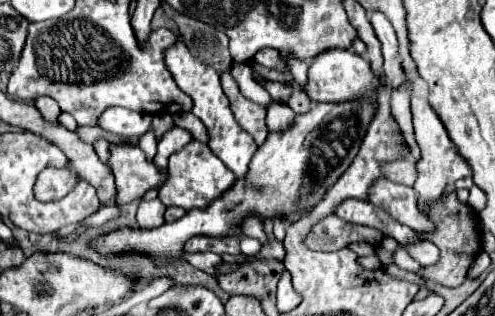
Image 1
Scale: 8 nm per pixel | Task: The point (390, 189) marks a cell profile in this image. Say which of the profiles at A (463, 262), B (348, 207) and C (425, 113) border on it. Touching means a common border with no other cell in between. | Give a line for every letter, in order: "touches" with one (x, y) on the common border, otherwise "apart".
A: touches (428, 218)
B: touches (391, 216)
C: touches (417, 196)

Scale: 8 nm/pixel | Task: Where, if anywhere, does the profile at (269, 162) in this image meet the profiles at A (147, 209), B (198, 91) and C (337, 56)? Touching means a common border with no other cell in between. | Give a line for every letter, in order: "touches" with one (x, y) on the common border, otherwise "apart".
A: touches (152, 228)
B: touches (248, 165)
C: touches (343, 100)

